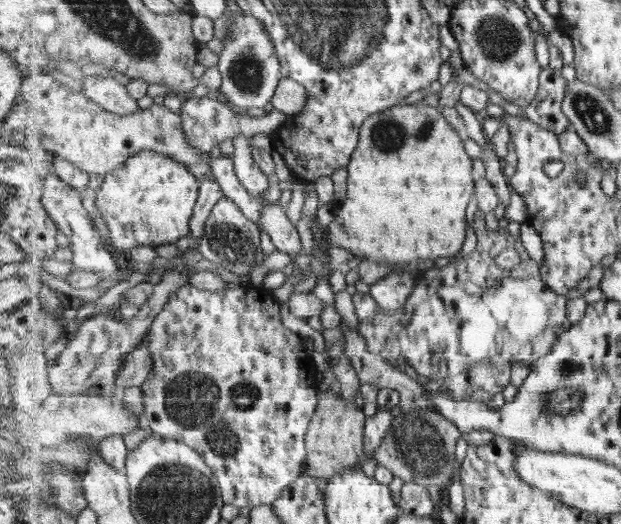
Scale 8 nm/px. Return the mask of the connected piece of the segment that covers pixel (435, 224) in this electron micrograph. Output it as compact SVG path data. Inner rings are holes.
M420 101L417 104L400 104L391 109L377 113L368 120L360 129L360 143L353 152L352 160L347 167L347 194L346 199L342 203L335 221L331 222L329 227L329 240L333 246L338 246L344 250L351 252L357 258L372 260L377 264L412 264L421 262L421 260L435 260L437 258L445 258L455 256L461 251L465 237L467 237L467 205L475 193L475 178L473 177L473 161L472 157L467 155L465 151L464 134L451 128L451 125L445 121L445 117L441 115L441 109L423 104Z

